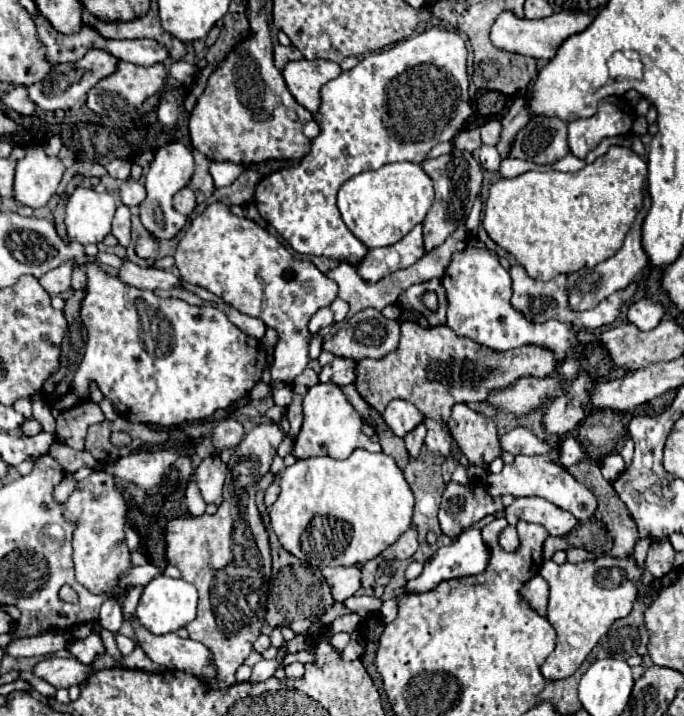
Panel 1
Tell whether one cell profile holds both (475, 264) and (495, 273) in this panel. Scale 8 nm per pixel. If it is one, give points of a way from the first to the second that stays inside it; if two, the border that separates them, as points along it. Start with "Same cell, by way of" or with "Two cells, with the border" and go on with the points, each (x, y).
Same cell, by way of (484, 270)

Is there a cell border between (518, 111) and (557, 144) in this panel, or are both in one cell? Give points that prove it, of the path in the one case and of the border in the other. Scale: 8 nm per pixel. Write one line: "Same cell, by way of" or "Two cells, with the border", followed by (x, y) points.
Two cells, with the border (510, 157), (510, 147), (513, 145), (516, 135), (529, 123), (529, 120), (532, 117)

